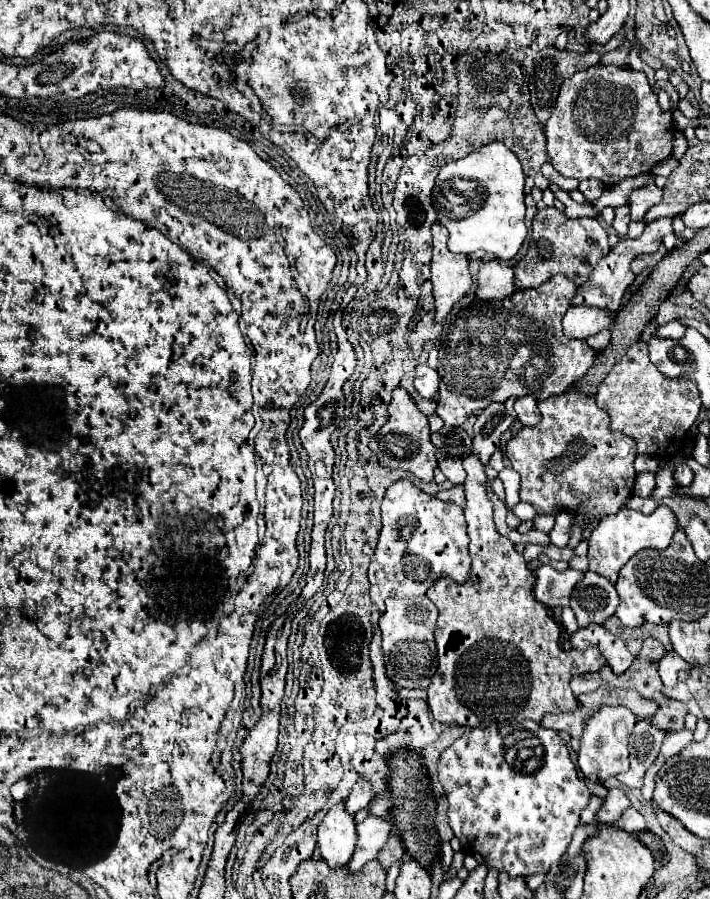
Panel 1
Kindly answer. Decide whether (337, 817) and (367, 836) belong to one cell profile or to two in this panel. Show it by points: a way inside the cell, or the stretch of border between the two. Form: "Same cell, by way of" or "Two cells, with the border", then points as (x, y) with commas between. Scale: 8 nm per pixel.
Two cells, with the border (348, 865), (349, 859), (352, 859), (353, 851), (356, 849), (357, 846), (357, 823)

